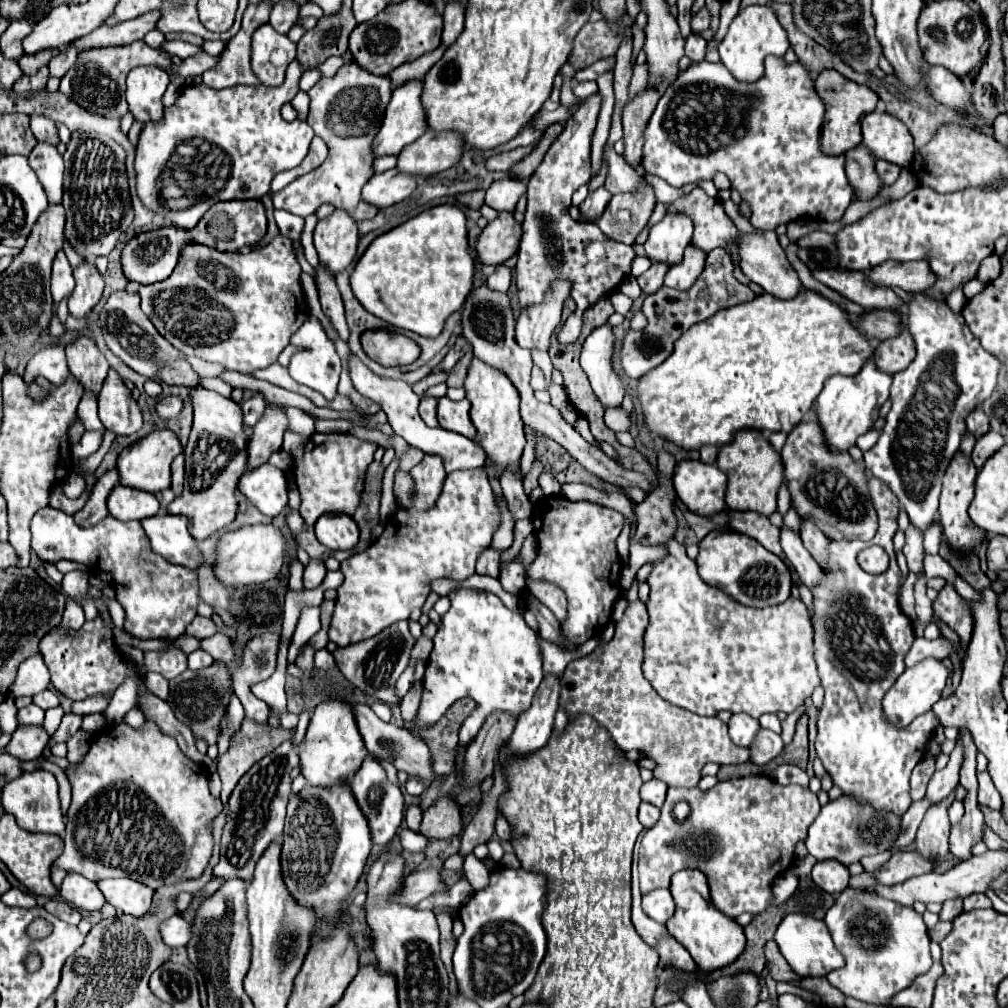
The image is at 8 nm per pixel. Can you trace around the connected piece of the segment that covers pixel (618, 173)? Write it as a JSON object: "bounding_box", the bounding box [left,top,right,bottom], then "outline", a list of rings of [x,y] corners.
{"bounding_box":[604,144,640,194],"outline":[[[608,144],[604,146],[604,162],[608,166],[608,174],[606,174],[606,182],[604,188],[610,194],[620,194],[620,192],[634,192],[640,184],[640,176],[636,170],[632,170],[626,160],[622,156],[618,156],[614,152],[614,148],[610,148]]]}

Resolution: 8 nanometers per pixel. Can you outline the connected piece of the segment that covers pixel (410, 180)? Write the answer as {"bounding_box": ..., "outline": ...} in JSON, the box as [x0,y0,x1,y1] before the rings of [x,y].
{"bounding_box":[362,168,418,210],"outline":[[[392,168],[386,172],[374,174],[366,182],[362,190],[362,198],[382,210],[406,200],[416,190],[416,186],[418,184],[414,174],[406,174],[406,172],[400,172],[398,168]]]}

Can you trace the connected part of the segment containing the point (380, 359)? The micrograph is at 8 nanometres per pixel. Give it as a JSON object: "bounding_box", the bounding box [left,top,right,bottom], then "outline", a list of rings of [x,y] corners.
{"bounding_box":[362,330,420,366],"outline":[[[368,330],[362,334],[362,348],[382,366],[412,364],[420,356],[420,346],[414,340],[388,330]]]}

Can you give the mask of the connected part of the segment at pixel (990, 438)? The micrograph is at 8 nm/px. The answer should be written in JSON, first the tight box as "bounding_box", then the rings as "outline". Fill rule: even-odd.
{"bounding_box":[970,430,1004,470],"outline":[[[988,430],[986,434],[978,436],[976,438],[976,446],[974,446],[972,454],[970,454],[974,466],[980,470],[984,466],[984,462],[1002,446],[1004,446],[1004,438],[998,432],[994,432],[994,430]]]}

